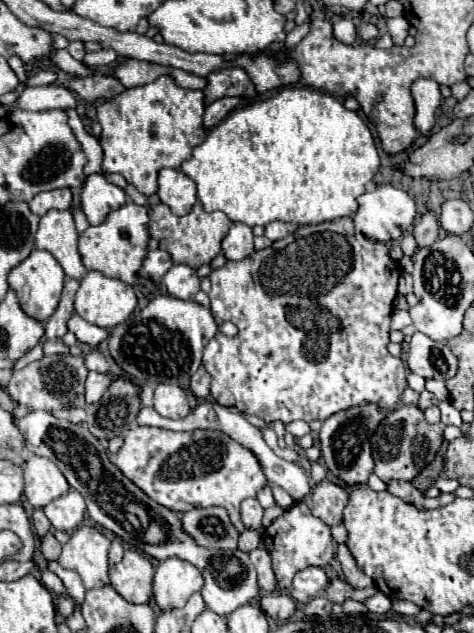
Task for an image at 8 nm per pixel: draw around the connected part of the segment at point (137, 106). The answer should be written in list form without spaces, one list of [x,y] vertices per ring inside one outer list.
[[[166,75],[154,83],[126,89],[112,101],[100,103],[100,145],[104,149],[102,171],[120,173],[146,197],[154,195],[158,189],[158,171],[164,167],[178,169],[186,159],[190,159],[192,149],[206,137],[206,131],[202,127],[204,109],[206,105],[202,91],[180,89]]]

